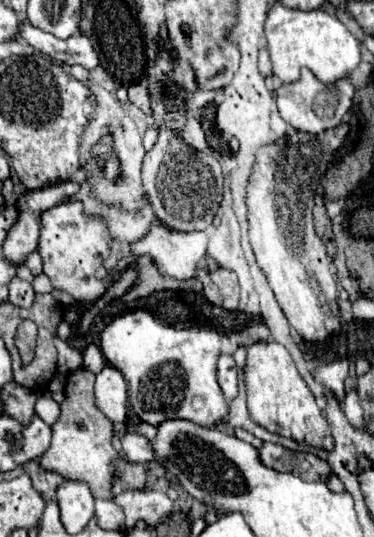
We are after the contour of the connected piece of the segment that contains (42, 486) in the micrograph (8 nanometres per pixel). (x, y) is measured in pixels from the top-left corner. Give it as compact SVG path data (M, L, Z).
M31 460L27 466L25 466L27 474L31 476L31 482L33 482L33 488L45 498L45 500L57 500L57 486L63 482L63 478L59 474L51 474L51 472L45 472L39 468L39 462L37 460Z

